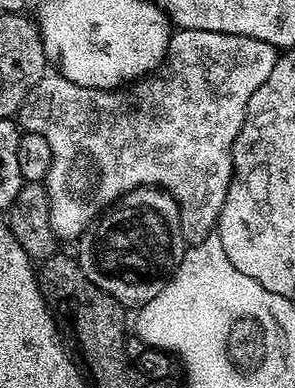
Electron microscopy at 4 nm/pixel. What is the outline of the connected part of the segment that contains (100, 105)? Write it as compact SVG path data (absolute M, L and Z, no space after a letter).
M178 29L172 35L169 42L167 56L163 59L154 74L148 74L142 80L121 88L90 88L89 86L77 86L69 82L69 78L58 74L48 74L29 90L25 102L17 113L17 123L23 132L36 132L49 142L49 150L53 150L53 162L49 166L49 174L45 181L48 194L48 202L51 207L51 224L60 241L78 241L79 237L95 223L97 217L104 210L111 207L120 196L132 192L138 188L161 188L168 192L179 203L179 217L181 218L181 230L184 241L188 245L200 244L206 236L216 231L221 214L221 206L225 202L225 194L229 190L231 181L231 151L233 142L241 130L241 126L247 117L249 98L257 94L257 86L269 78L277 59L277 50L269 42L261 42L257 38L245 38L237 34L217 34L213 30L185 30Z

